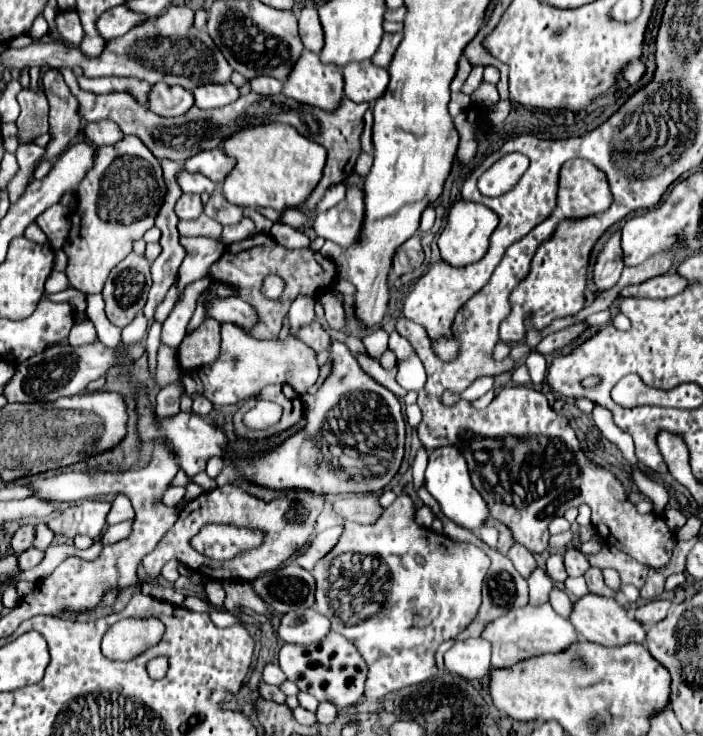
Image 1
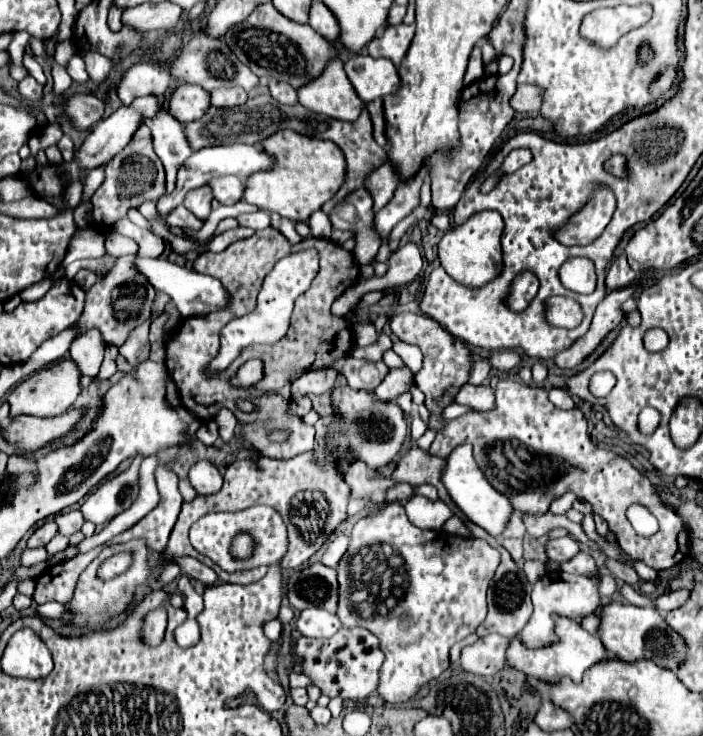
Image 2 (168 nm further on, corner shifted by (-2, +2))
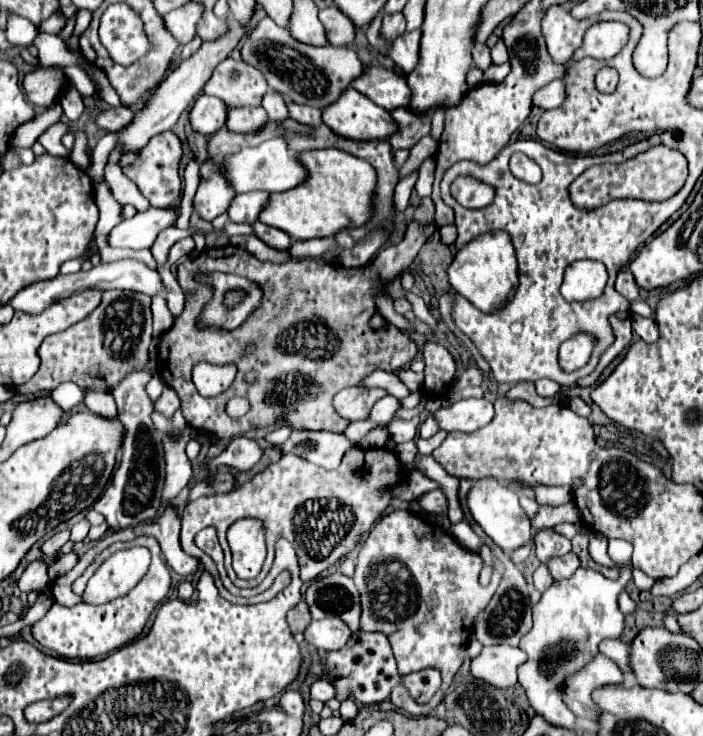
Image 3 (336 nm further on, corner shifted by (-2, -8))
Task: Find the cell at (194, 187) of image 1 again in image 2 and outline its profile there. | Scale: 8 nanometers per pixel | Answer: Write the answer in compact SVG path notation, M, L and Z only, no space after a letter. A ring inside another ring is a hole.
M218 177L218 179L212 179L208 183L214 191L214 197L222 203L222 205L234 205L238 201L242 201L242 193L246 189L246 183L240 179L240 177Z

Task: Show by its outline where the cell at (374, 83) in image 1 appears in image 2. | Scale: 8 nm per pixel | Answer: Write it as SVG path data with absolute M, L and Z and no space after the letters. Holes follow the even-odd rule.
M354 55L344 63L346 75L362 101L396 93L402 85L398 67L388 59L374 59L370 55Z

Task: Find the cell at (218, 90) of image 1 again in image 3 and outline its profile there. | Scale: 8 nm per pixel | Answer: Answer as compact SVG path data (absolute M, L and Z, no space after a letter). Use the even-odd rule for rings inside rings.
M232 107L228 109L228 119L226 119L226 127L230 131L258 131L258 127L262 127L262 123L266 123L268 115L262 107Z

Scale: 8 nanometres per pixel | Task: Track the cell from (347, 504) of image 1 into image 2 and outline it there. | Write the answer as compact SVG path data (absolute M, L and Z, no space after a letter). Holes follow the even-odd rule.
M400 483L388 491L388 501L406 501L414 495L414 487L410 483Z

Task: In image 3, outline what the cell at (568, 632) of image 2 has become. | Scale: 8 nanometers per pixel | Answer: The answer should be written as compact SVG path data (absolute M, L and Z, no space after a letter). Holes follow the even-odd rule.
M596 653L592 661L588 661L584 667L564 679L564 703L574 715L584 719L596 719L596 707L590 695L596 687L608 683L624 683L624 675L612 659Z

